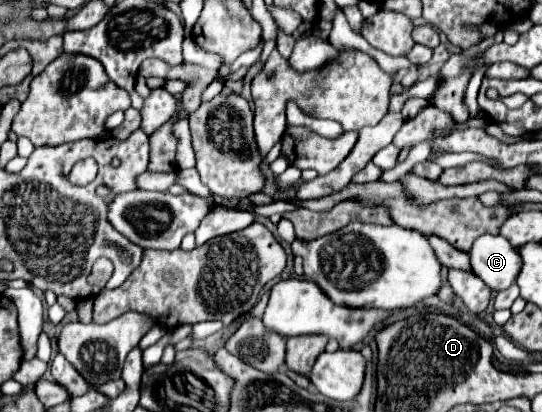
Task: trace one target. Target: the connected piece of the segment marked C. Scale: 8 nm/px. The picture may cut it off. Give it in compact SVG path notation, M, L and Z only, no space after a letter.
M480 236L468 250L470 266L494 292L506 290L518 276L518 250L512 248L502 236Z

